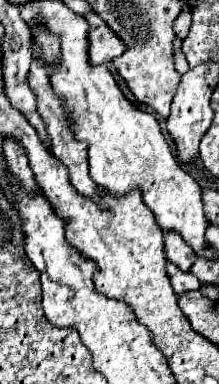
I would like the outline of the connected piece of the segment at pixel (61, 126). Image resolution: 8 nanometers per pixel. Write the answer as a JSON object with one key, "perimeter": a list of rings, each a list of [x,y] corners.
{"perimeter":[[[41,27],[37,31],[37,39],[41,43],[41,49],[33,49],[33,63],[31,63],[31,71],[29,71],[29,87],[33,89],[35,97],[37,97],[37,113],[41,115],[45,127],[47,127],[47,135],[51,139],[51,153],[63,161],[63,165],[69,169],[69,179],[71,179],[71,185],[81,193],[81,195],[87,195],[87,197],[97,197],[95,195],[95,189],[97,185],[91,181],[89,177],[89,165],[87,165],[87,145],[85,143],[79,143],[75,141],[73,137],[73,131],[69,127],[69,121],[65,119],[65,113],[63,113],[63,105],[61,105],[61,99],[55,97],[53,89],[51,89],[51,83],[49,83],[49,71],[45,69],[45,63],[55,63],[59,59],[59,39],[55,39],[55,35],[51,35],[45,27]]]}

